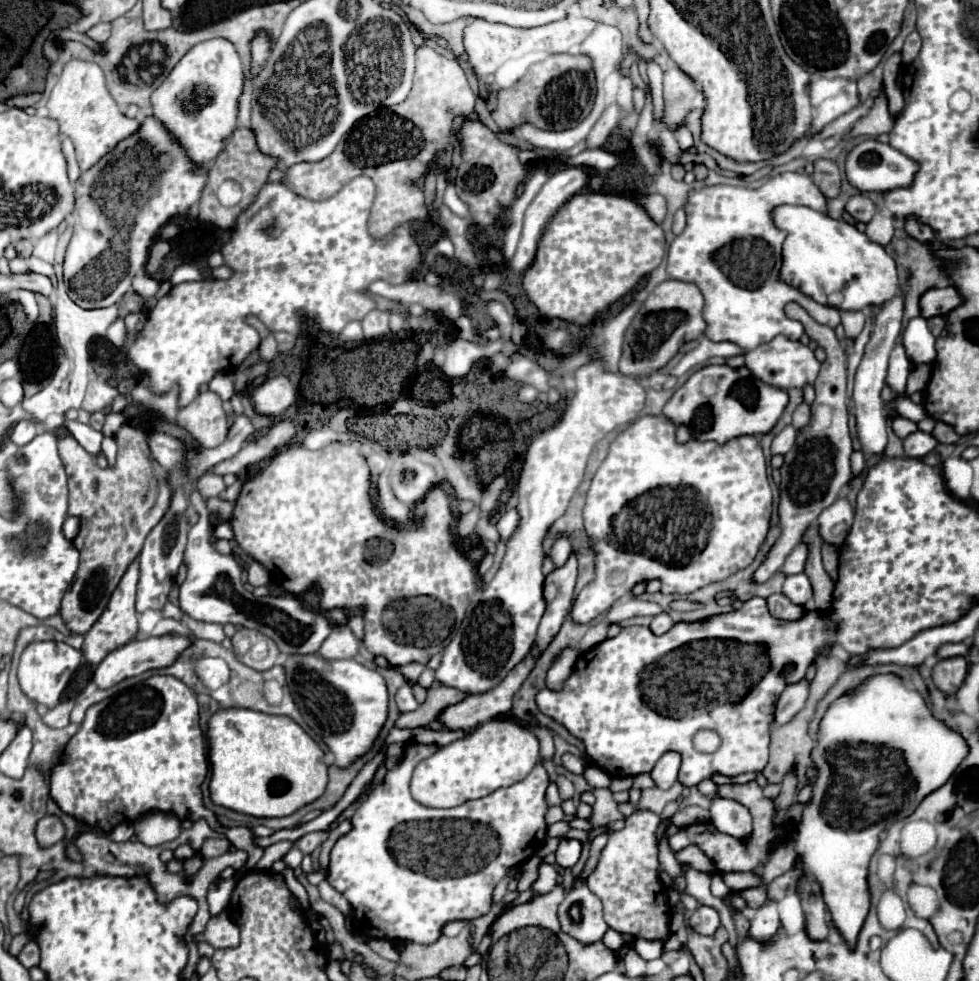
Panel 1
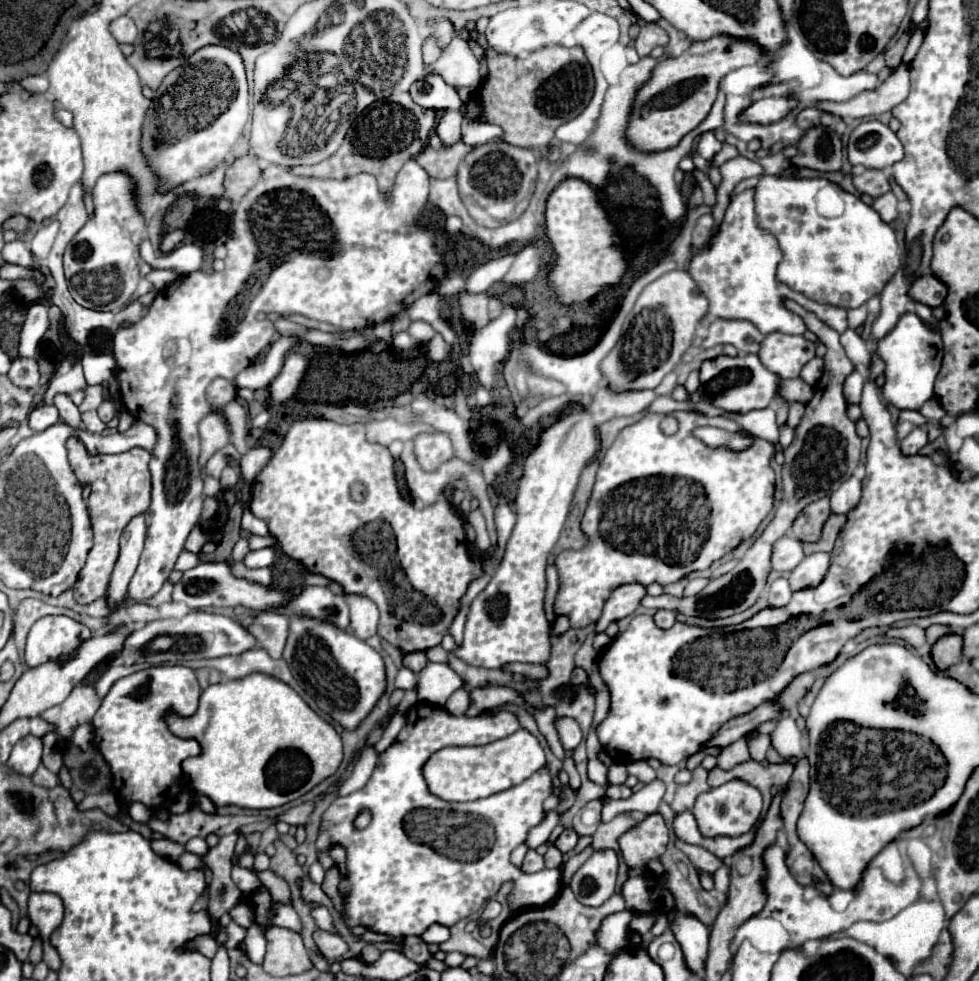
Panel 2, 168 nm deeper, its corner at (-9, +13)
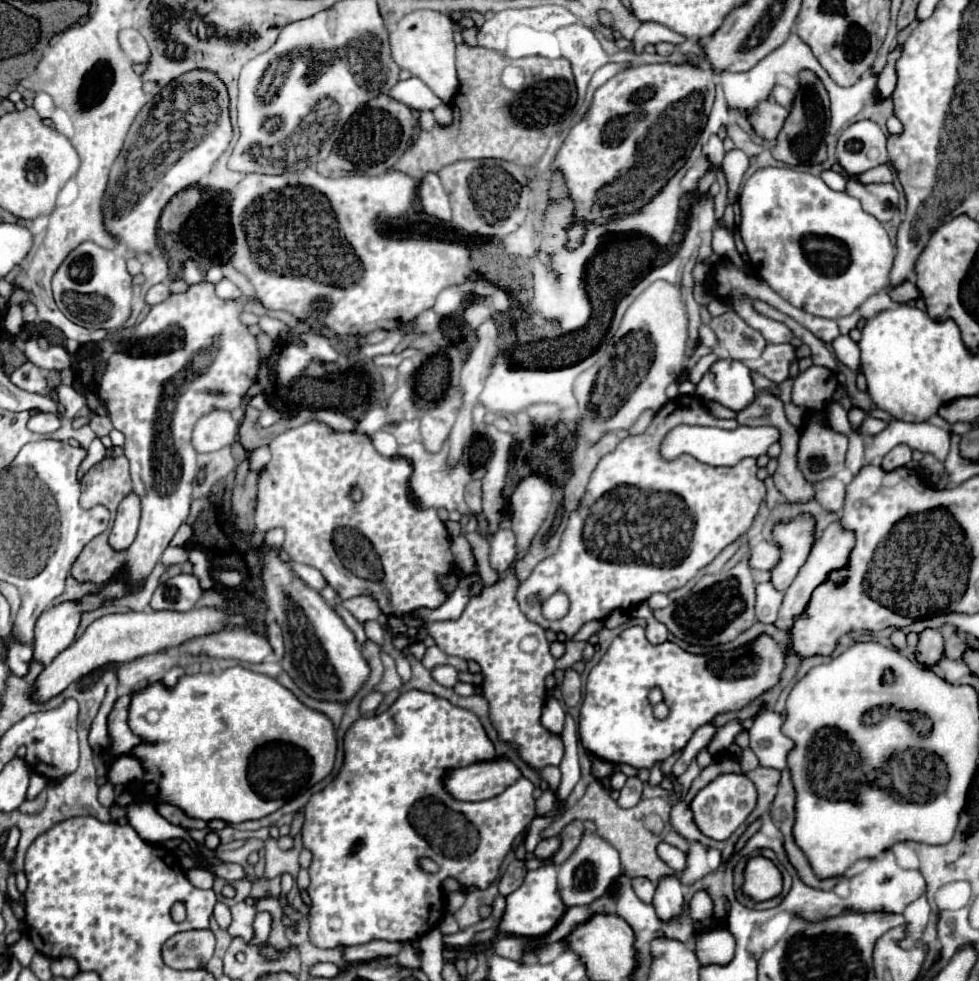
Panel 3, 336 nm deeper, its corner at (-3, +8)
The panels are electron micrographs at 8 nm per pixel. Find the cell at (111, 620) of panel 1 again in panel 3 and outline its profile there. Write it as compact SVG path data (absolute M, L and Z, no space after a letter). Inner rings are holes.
M129 494L117 508L117 518L115 518L115 526L109 534L109 544L113 546L113 550L123 552L133 544L133 538L137 536L137 528L139 528L139 498L135 494Z

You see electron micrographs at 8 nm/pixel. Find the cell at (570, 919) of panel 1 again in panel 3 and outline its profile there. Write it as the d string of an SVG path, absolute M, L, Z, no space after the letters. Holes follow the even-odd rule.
M597 834L583 836L579 848L569 856L569 860L565 864L559 866L559 872L557 872L559 894L567 908L591 904L595 898L603 896L609 890L609 886L615 882L619 874L625 874L621 868L621 854L617 854L617 851L619 852L609 842L605 842L605 838L601 838Z

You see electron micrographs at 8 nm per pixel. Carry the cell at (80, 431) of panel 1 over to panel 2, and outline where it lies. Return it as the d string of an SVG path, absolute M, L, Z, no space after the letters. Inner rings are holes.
M55 395L55 401L53 403L59 409L59 415L61 415L61 419L67 425L71 425L75 429L81 425L81 413L79 413L79 409L75 407L75 403L67 395Z

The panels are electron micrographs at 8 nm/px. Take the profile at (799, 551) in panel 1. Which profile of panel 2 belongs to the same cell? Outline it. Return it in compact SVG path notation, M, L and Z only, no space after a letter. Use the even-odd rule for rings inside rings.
M781 537L773 545L771 555L771 567L777 571L791 571L799 565L799 561L805 557L801 543L795 537Z

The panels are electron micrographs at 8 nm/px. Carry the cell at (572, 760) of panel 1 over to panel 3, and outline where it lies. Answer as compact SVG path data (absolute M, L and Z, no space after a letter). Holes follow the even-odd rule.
M549 698L547 704L543 706L543 712L541 712L541 724L543 724L549 732L561 736L561 732L563 732L563 722L565 722L565 712L563 712L561 704L559 704L555 698Z

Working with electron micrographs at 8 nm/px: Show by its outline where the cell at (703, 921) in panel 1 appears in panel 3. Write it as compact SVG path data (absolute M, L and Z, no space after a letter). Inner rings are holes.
M659 844L657 846L657 854L659 854L659 858L667 864L667 866L671 866L675 872L683 872L685 868L687 868L687 864L685 864L685 854L681 852L681 850L677 850L675 846L669 846L669 844Z

